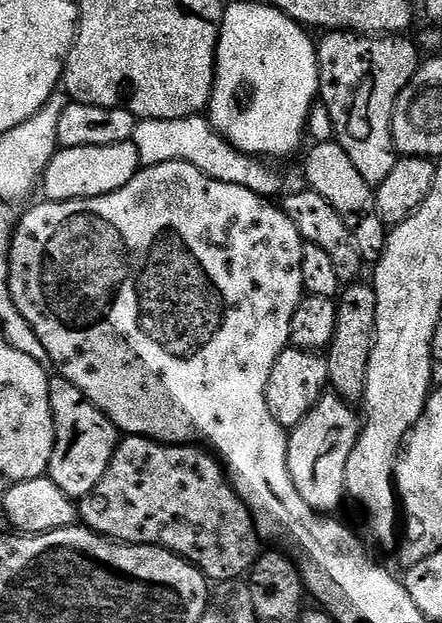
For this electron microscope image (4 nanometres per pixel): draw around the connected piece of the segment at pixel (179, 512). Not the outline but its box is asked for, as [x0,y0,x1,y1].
[80,435,260,584]

